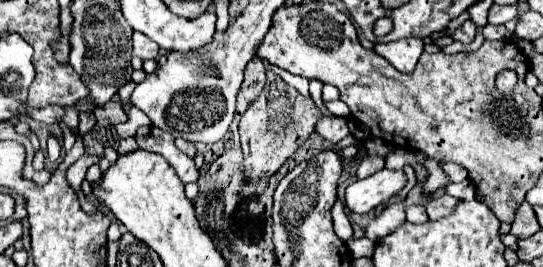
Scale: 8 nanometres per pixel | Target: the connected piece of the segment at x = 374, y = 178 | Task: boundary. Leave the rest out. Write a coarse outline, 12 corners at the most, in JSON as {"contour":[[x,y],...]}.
{"contour":[[382,168],[346,188],[346,206],[366,214],[406,186],[402,170]]}

